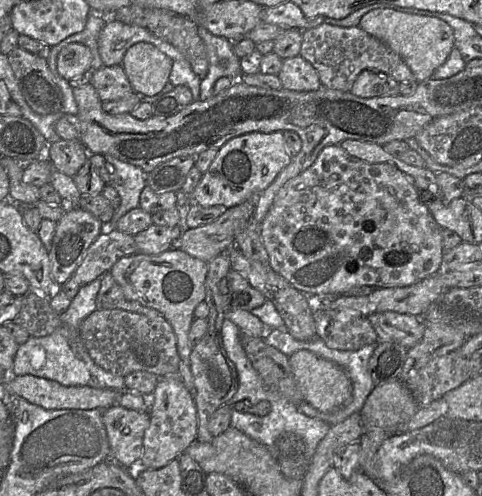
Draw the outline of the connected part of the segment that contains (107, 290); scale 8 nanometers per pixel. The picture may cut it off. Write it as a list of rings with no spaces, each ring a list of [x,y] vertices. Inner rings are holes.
[[[106,272],[101,276],[101,286],[96,298],[96,309],[122,309],[149,318],[160,317],[161,315],[157,310],[127,299],[122,288],[117,284],[110,272]]]

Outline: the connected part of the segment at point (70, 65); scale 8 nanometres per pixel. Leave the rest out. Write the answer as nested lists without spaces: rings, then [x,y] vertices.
[[[70,43],[66,45],[57,56],[57,71],[67,81],[92,71],[91,67],[91,51],[81,43]]]

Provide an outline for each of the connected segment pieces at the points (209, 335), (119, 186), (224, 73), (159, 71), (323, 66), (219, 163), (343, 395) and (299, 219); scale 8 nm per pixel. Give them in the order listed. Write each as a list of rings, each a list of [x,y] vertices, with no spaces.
[[[227,252],[216,256],[208,262],[208,274],[206,277],[206,295],[204,302],[209,307],[208,329],[200,342],[192,348],[189,367],[193,376],[193,399],[197,411],[197,437],[196,440],[203,443],[212,443],[213,436],[209,432],[208,423],[214,412],[226,405],[238,389],[238,377],[235,365],[228,358],[221,341],[221,329],[225,317],[224,299],[219,290],[220,281],[231,270],[231,264]]]
[[[104,155],[115,168],[113,179],[109,185],[115,188],[121,198],[112,219],[106,223],[109,230],[115,229],[117,221],[133,208],[139,207],[140,194],[147,185],[147,174],[139,167],[121,161],[111,155]]]
[[[203,27],[199,28],[199,34],[205,44],[209,60],[209,71],[200,84],[199,100],[204,101],[213,96],[213,87],[218,79],[230,77],[236,81],[242,71],[233,41],[215,36]]]
[[[140,42],[128,49],[121,65],[134,92],[147,97],[163,90],[169,81],[172,60],[156,46]]]
[[[324,23],[304,30],[300,56],[314,66],[322,86],[329,89],[350,91],[357,77],[365,70],[383,73],[399,83],[416,81],[400,55],[359,26],[339,27]]]
[[[283,131],[250,132],[234,137],[218,150],[216,158],[193,190],[191,203],[203,207],[235,207],[266,190],[292,159]]]
[[[300,350],[289,356],[289,364],[303,400],[315,409],[323,413],[329,413],[350,401],[352,382],[341,366],[308,350]]]
[[[330,145],[325,148],[320,152],[318,155],[316,161],[314,164],[312,164],[310,167],[308,167],[306,170],[301,172],[299,175],[296,177],[288,180],[279,190],[277,193],[265,219],[263,220],[261,224],[261,238],[263,241],[263,244],[265,246],[265,249],[267,251],[268,257],[269,257],[269,263],[271,268],[281,275],[283,278],[285,278],[293,287],[295,287],[297,290],[300,292],[304,293],[305,295],[309,297],[336,297],[339,295],[344,295],[351,291],[352,289],[356,287],[361,287],[361,286],[369,286],[373,288],[399,288],[399,287],[406,287],[406,286],[411,286],[413,284],[416,284],[427,277],[430,277],[434,274],[436,274],[442,264],[442,259],[443,259],[443,245],[442,245],[442,230],[443,228],[436,222],[434,217],[432,216],[431,212],[429,211],[428,207],[426,204],[421,202],[420,198],[420,193],[416,189],[416,187],[413,185],[413,182],[408,178],[408,175],[400,171],[398,168],[396,168],[393,165],[390,165],[388,163],[368,163],[366,161],[363,161],[357,157],[354,157],[350,155],[347,151],[343,149],[341,145]]]

